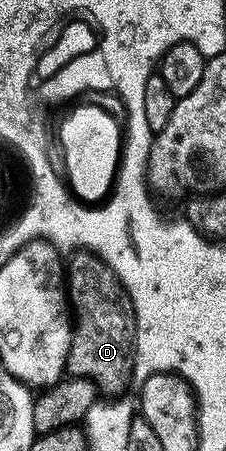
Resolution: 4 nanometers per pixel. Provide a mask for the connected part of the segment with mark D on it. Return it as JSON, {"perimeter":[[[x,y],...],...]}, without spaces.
{"perimeter":[[[80,253],[72,258],[66,263],[66,294],[76,324],[67,370],[73,376],[91,380],[101,396],[123,396],[132,375],[135,341],[135,311],[130,297],[103,259],[91,253]]]}

